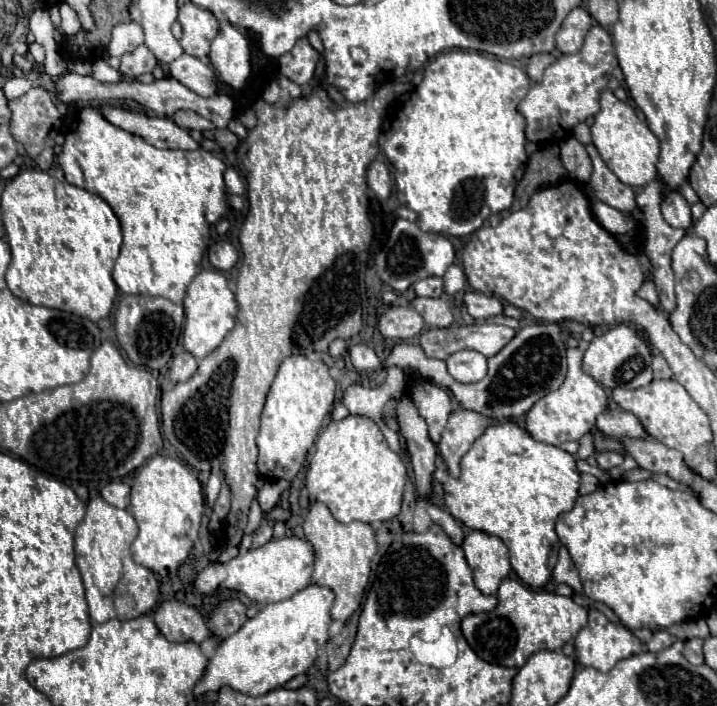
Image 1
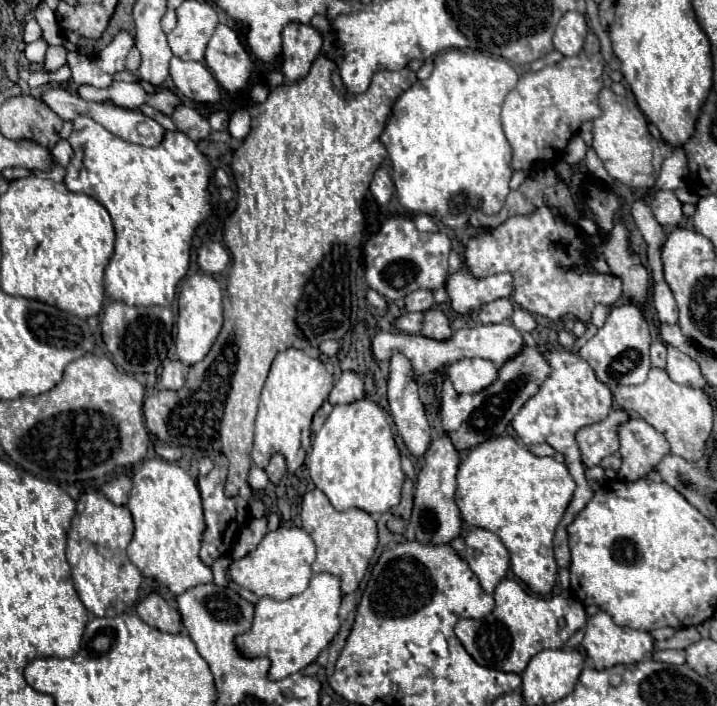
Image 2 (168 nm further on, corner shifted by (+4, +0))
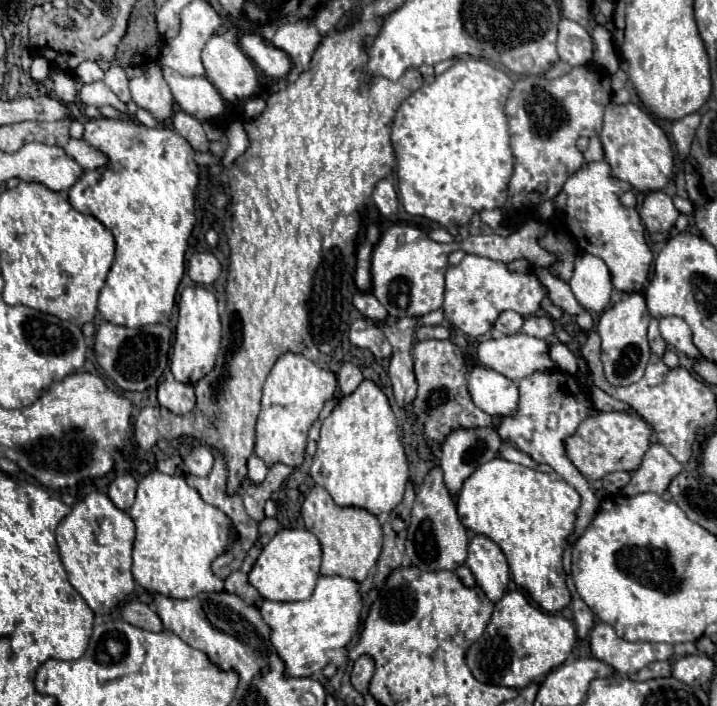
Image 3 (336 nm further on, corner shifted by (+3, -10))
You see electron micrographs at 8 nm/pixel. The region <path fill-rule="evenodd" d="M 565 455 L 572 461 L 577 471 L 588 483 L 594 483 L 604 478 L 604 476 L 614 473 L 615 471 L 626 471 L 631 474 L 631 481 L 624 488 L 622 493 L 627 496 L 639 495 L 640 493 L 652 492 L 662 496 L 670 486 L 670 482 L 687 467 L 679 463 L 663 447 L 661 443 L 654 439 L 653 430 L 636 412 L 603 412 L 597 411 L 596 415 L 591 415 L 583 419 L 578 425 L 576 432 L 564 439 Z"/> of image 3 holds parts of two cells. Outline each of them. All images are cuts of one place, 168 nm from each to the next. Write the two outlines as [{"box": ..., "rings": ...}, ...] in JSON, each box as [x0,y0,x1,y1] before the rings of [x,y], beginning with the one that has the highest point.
[{"box":[564,411,654,483],"rings":[[[597,411],[596,415],[583,419],[576,432],[564,439],[564,450],[565,455],[572,461],[577,471],[580,471],[581,475],[584,476],[584,479],[588,483],[594,483],[594,481],[601,480],[604,476],[615,471],[626,471],[629,474],[636,472],[654,440],[652,428],[636,412]]]},{"box":[622,440,687,496],"rings":[[[654,440],[650,445],[640,468],[631,472],[631,481],[622,493],[627,496],[639,495],[640,493],[652,492],[662,496],[670,486],[670,482],[687,467],[679,463],[663,447]]]}]

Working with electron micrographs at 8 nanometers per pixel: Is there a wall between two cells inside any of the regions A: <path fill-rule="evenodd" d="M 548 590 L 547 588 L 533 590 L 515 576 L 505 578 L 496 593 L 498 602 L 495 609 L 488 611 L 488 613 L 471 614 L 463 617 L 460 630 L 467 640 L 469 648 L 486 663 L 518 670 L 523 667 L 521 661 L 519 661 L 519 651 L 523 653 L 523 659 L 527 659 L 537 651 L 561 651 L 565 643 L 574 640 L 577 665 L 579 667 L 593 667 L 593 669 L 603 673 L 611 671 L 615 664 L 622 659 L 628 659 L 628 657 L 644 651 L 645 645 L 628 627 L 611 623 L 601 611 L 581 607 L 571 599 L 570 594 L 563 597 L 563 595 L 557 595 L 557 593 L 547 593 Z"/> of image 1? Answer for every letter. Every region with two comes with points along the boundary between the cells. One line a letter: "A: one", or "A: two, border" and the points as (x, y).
A: two, border (588, 610), (587, 622), (574, 636), (574, 639)

